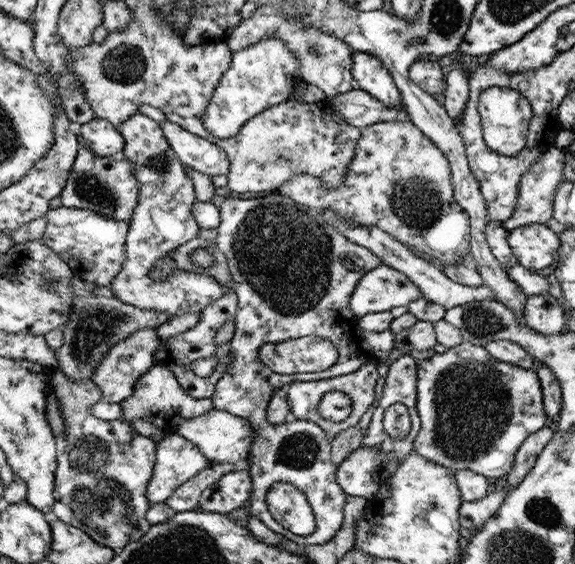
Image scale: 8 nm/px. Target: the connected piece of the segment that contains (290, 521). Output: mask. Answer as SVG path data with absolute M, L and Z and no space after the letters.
M283 482L275 485L269 491L268 506L273 518L296 535L310 535L316 529L316 518L306 494L302 494L294 485Z

